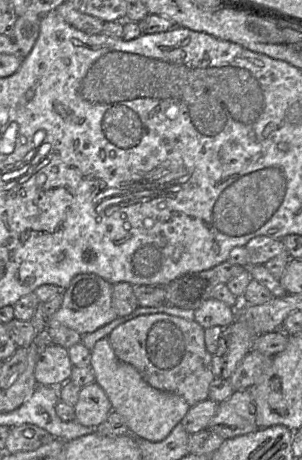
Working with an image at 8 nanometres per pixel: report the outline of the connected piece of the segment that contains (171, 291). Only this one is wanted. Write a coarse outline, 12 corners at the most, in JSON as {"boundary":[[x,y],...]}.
{"boundary":[[225,261],[164,285],[165,304],[195,310],[244,269]]}

